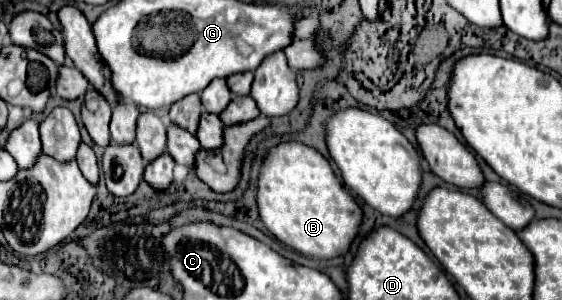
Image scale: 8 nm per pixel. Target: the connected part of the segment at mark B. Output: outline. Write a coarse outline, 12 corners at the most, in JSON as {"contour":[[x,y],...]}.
{"contour":[[300,142],[268,152],[262,222],[318,260],[346,254],[364,210]]}

